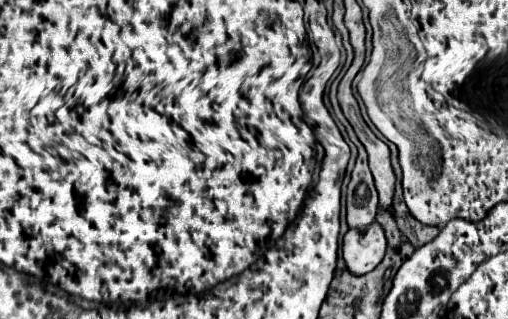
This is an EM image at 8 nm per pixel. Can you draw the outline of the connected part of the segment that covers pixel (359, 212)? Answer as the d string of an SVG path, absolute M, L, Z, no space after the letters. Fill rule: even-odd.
M359 148L359 158L347 186L347 224L359 232L365 232L377 214L377 190L371 170L367 166L365 148Z

